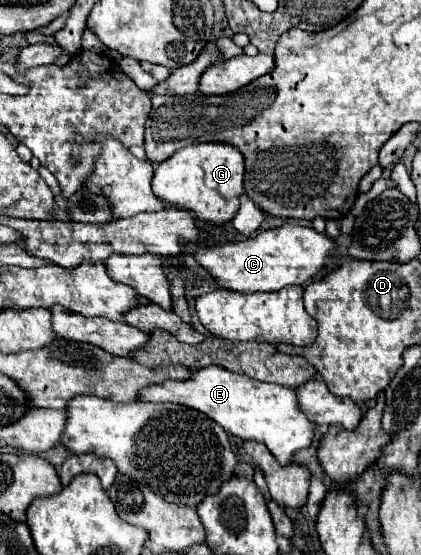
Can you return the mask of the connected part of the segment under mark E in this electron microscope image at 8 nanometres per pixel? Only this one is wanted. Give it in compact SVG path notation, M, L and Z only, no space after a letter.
M216 365L196 369L184 381L164 381L156 385L152 383L148 385L148 389L142 389L138 401L178 403L202 411L210 419L214 419L226 433L240 439L256 439L264 443L280 465L288 465L298 449L308 447L314 439L316 429L316 425L310 423L304 413L300 413L294 389L280 387L276 383L256 381Z

